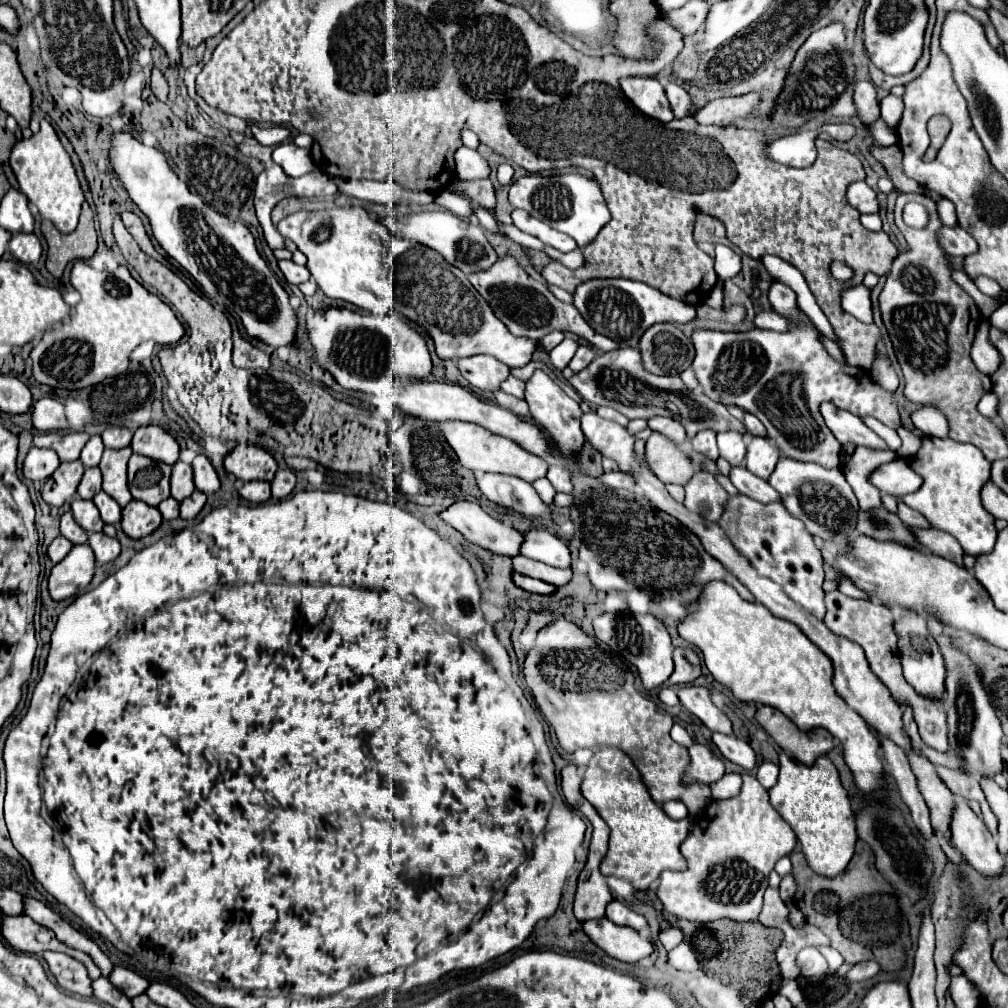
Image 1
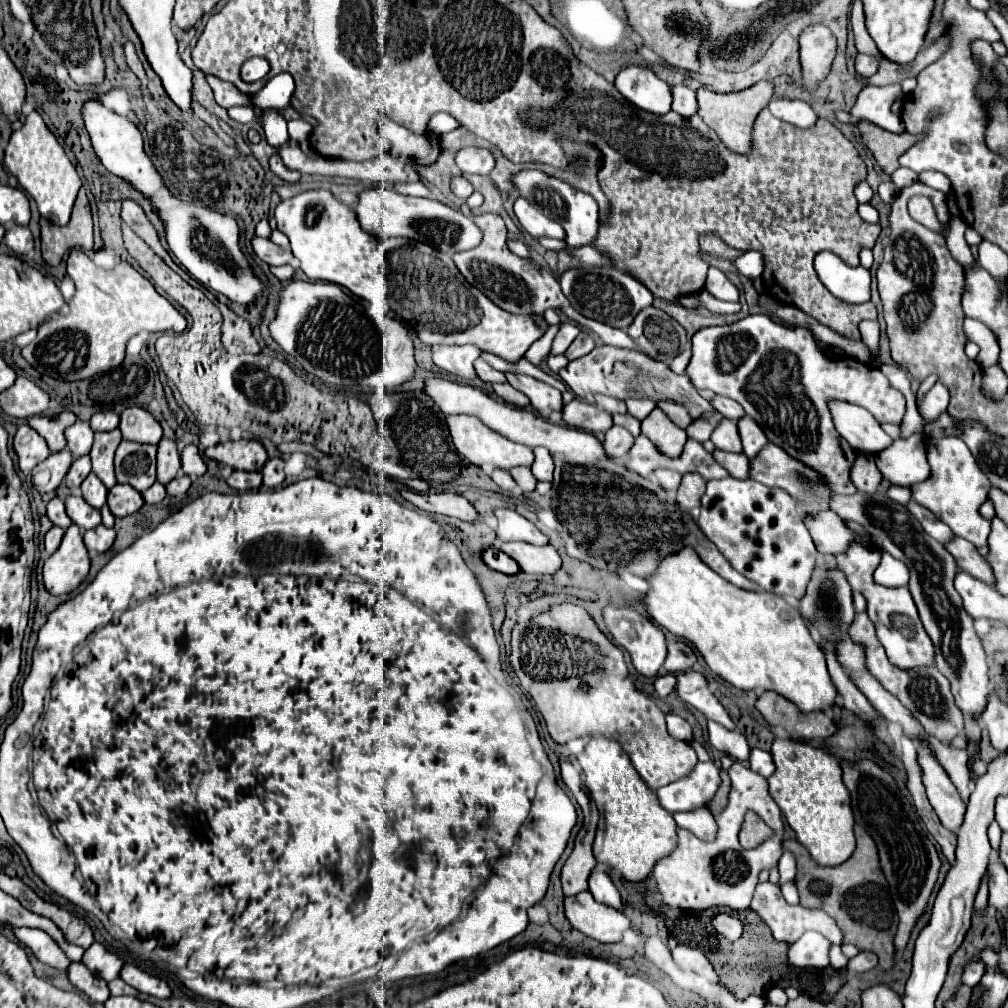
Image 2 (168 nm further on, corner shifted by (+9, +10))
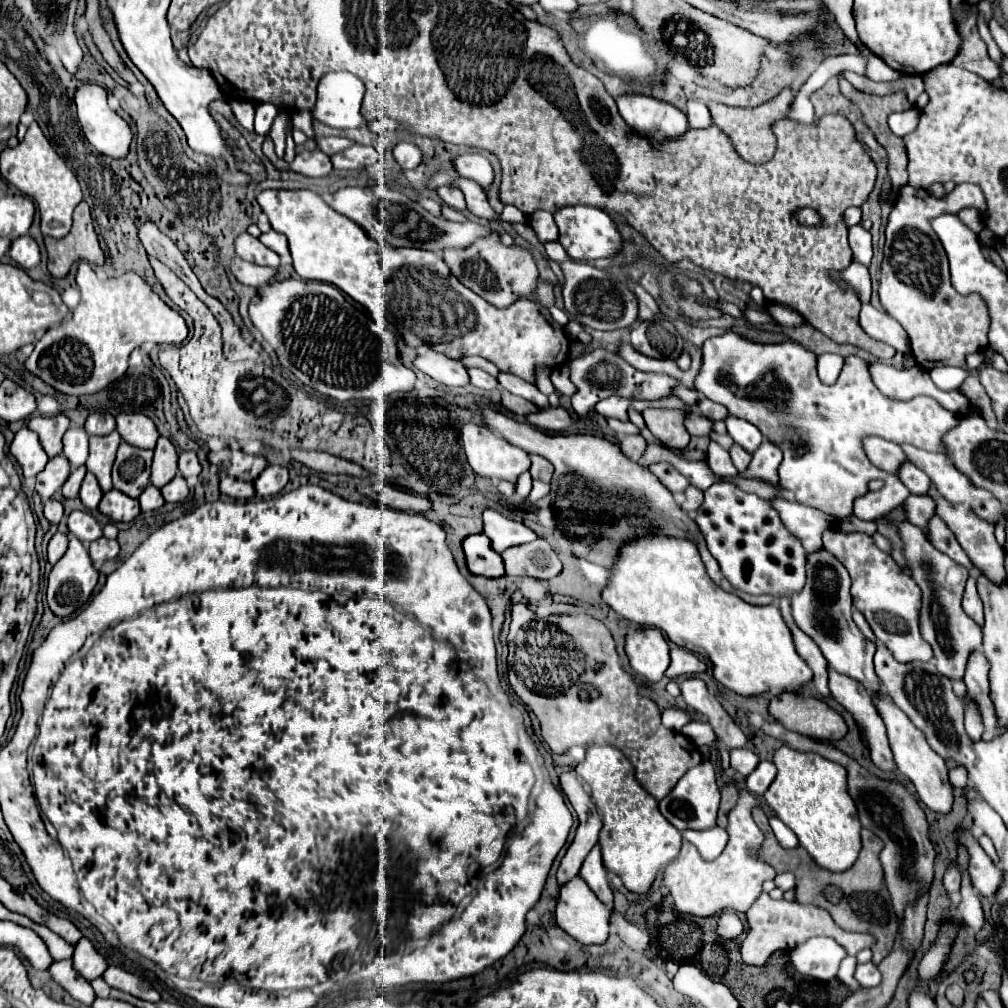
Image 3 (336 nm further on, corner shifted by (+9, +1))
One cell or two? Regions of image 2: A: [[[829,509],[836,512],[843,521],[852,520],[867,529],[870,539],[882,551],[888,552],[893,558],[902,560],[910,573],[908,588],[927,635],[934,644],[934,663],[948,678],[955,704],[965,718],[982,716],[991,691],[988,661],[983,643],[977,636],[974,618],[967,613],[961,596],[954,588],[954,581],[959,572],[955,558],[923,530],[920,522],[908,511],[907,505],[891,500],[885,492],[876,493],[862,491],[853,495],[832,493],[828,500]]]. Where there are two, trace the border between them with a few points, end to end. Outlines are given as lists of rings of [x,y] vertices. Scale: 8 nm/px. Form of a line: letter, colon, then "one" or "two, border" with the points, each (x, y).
A: one

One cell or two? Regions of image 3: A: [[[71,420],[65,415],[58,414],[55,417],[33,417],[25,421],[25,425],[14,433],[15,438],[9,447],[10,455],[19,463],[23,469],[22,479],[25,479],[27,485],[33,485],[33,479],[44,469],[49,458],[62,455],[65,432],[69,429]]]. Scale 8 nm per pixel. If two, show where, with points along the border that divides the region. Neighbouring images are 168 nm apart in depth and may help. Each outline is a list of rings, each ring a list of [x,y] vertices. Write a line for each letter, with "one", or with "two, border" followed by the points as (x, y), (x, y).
A: two, border (25, 424), (35, 433), (42, 449), (49, 457)

